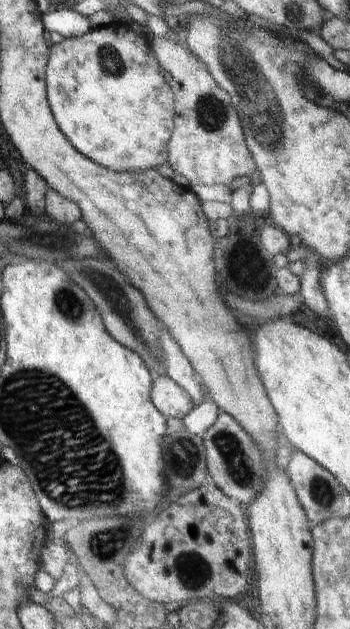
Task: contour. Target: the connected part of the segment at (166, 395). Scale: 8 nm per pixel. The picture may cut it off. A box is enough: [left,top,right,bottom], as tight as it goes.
[151,376,196,419]

